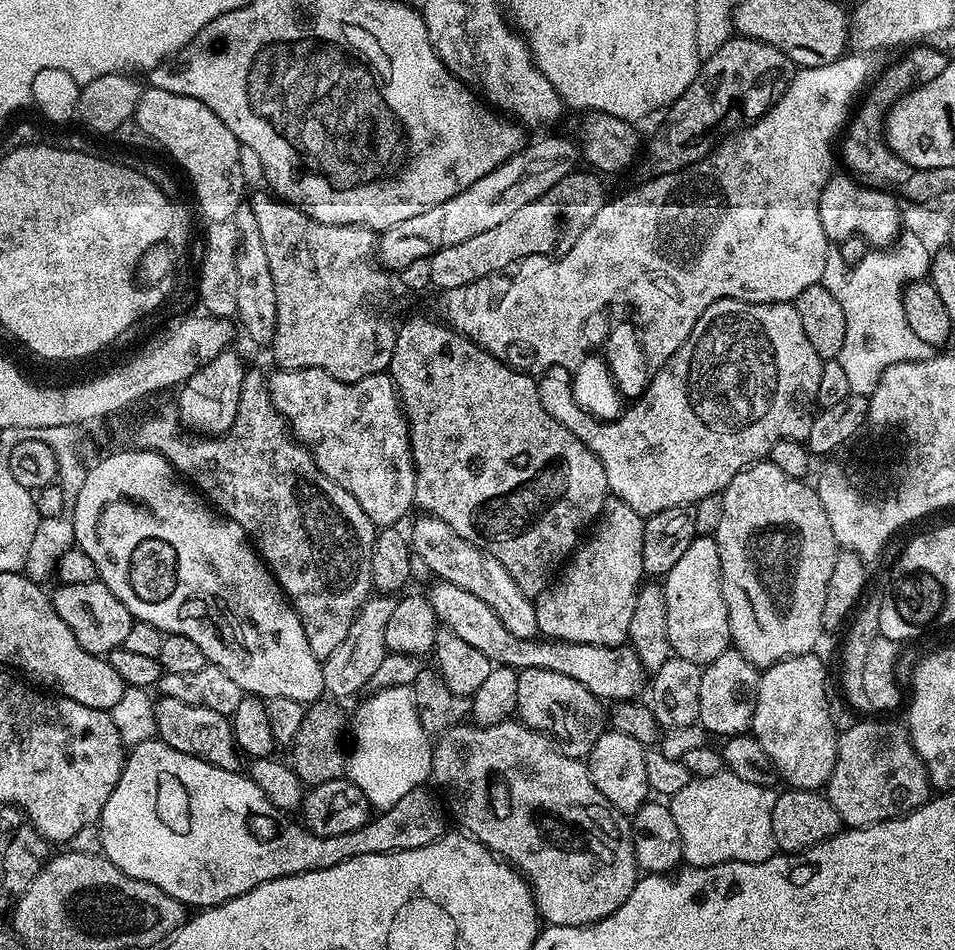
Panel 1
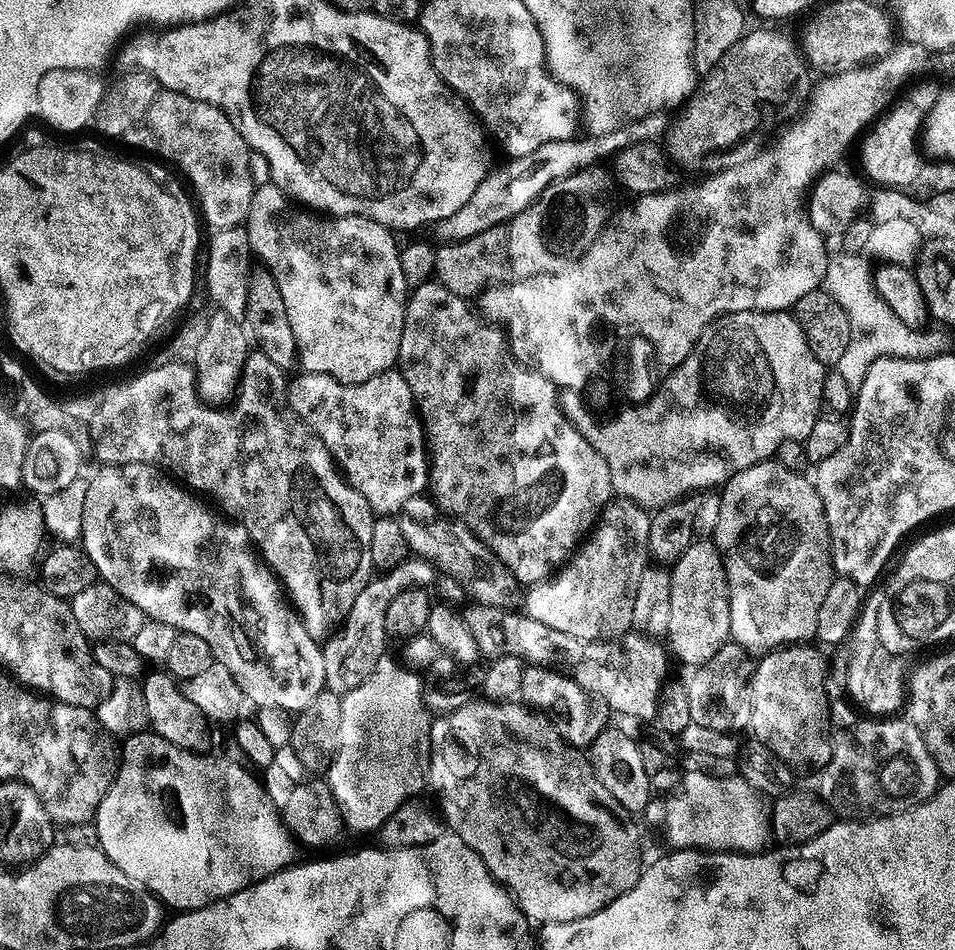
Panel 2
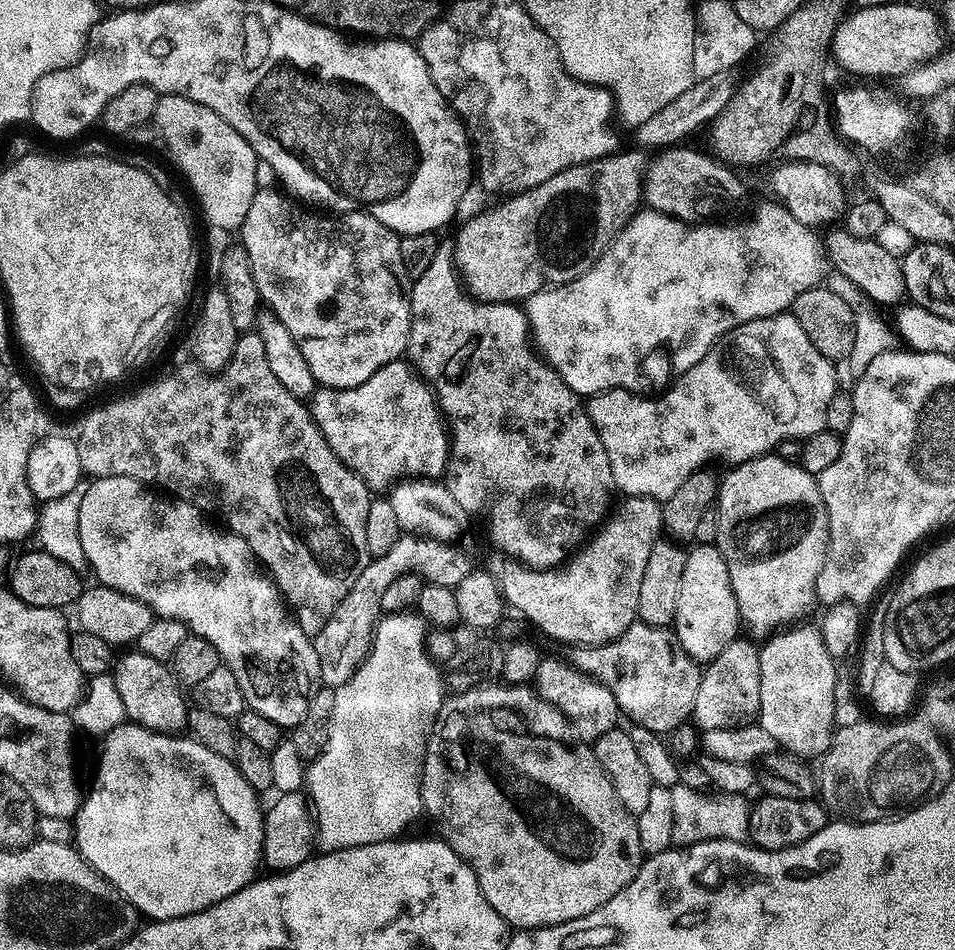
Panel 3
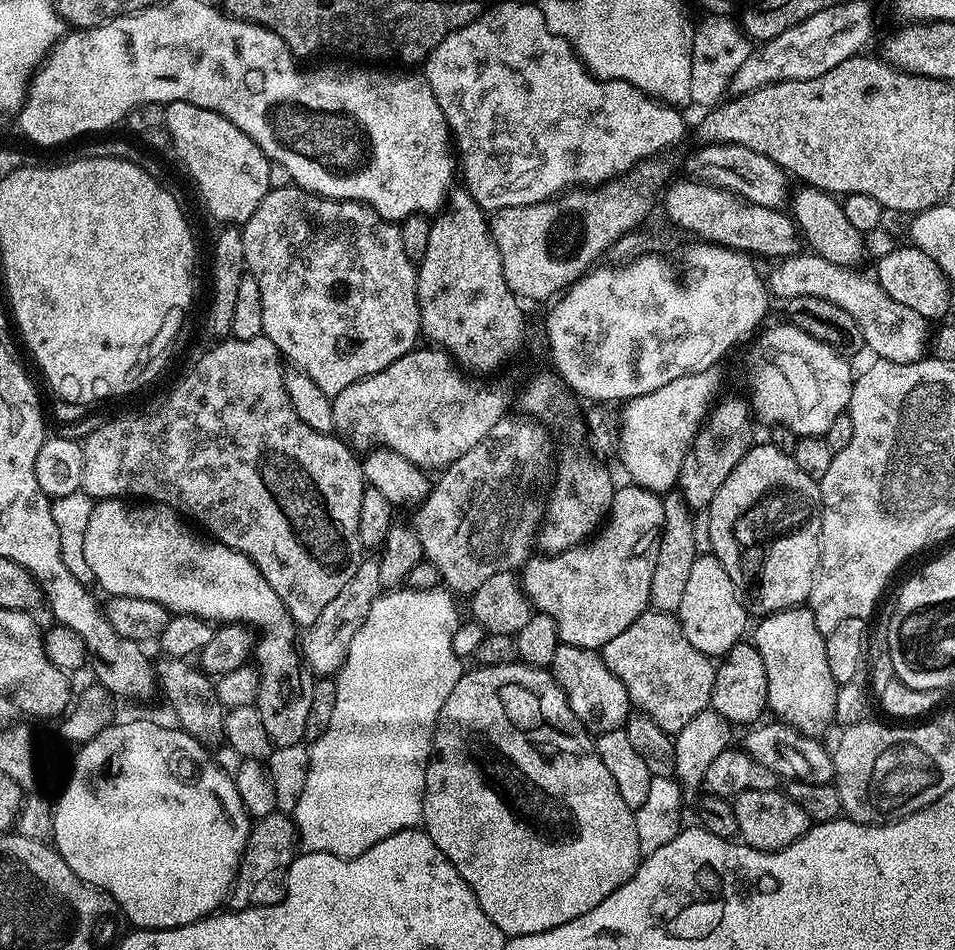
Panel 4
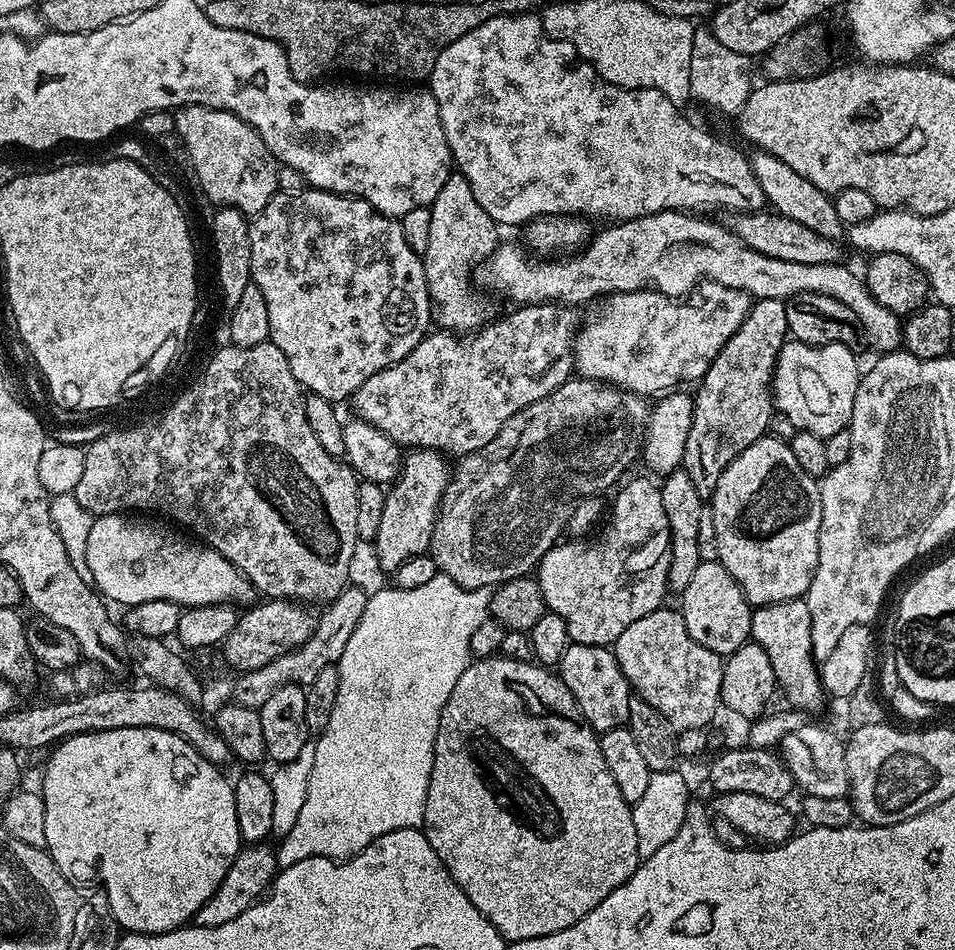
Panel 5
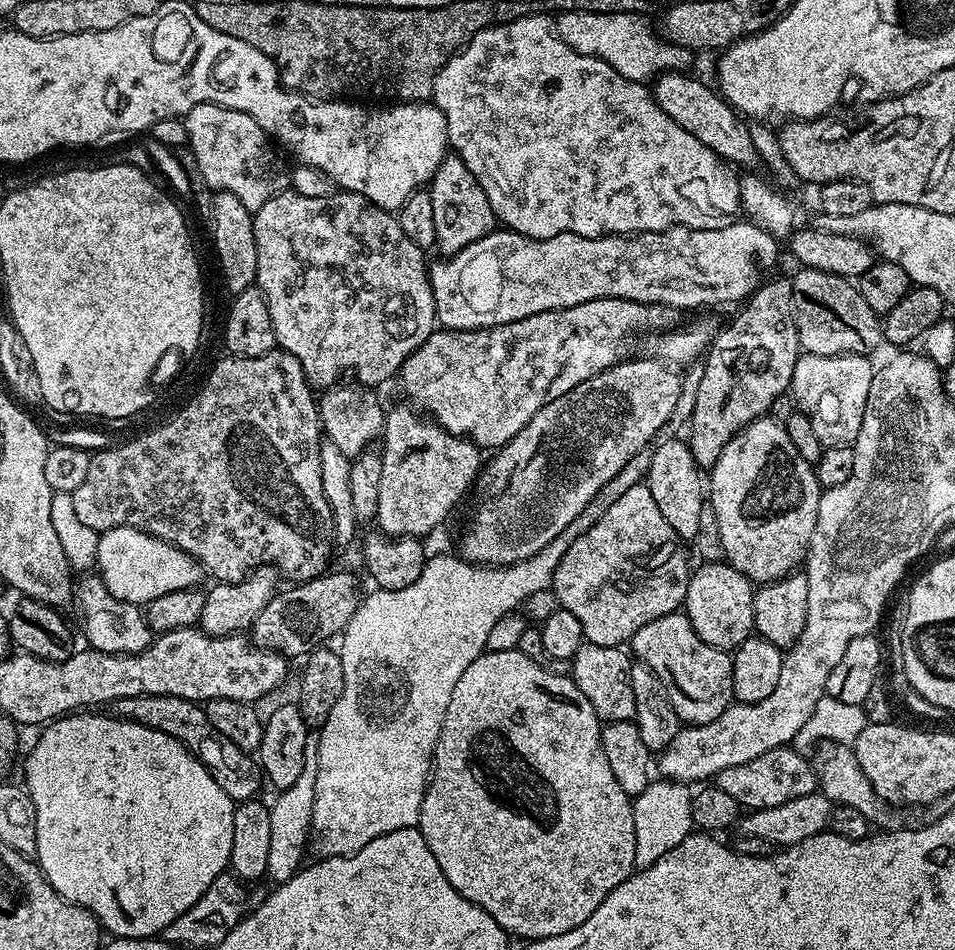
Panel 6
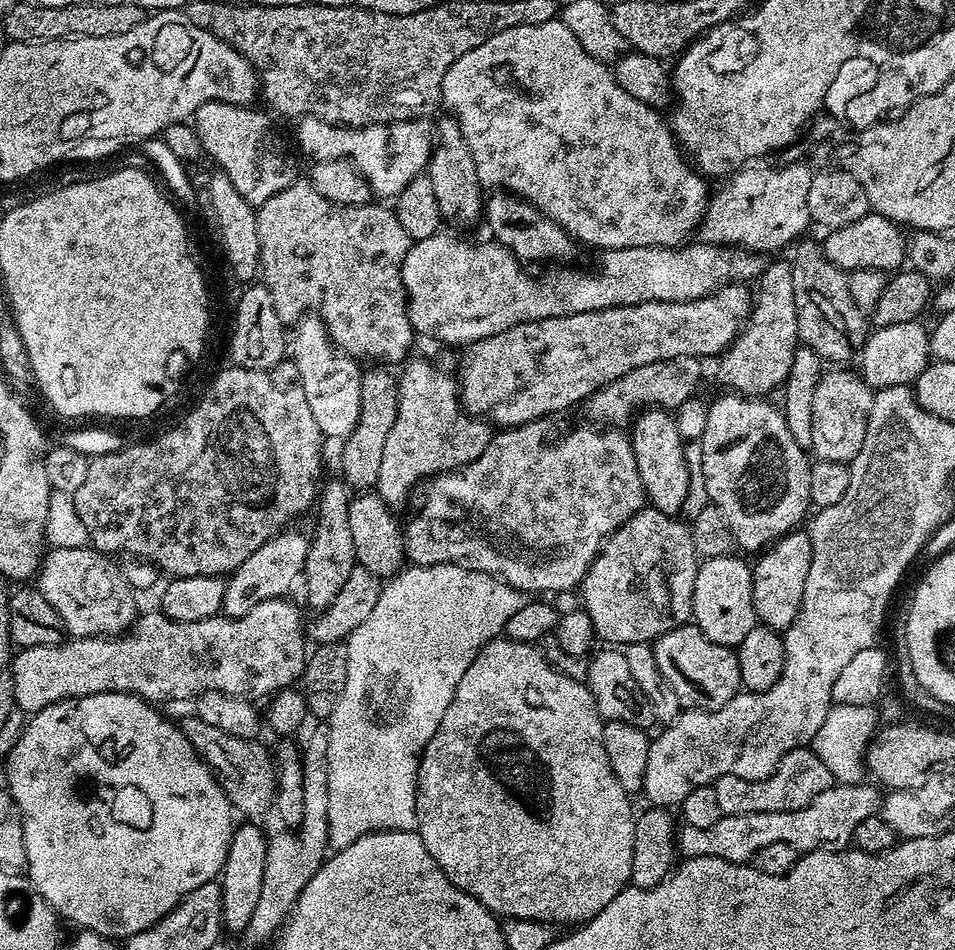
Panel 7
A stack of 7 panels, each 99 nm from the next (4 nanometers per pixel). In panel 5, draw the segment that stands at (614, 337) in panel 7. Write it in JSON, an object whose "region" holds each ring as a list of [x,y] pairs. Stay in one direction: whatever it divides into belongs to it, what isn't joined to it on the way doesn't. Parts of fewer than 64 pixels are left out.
{"region":[[[549,302],[526,304],[512,311],[516,312],[501,320],[493,319],[463,338],[447,330],[429,331],[406,358],[394,362],[386,370],[378,370],[374,378],[362,382],[350,400],[356,407],[355,415],[385,432],[404,450],[433,448],[449,457],[463,458],[486,446],[486,442],[494,442],[498,430],[502,430],[514,414],[546,398],[574,376],[572,341],[578,331],[577,309]]]}

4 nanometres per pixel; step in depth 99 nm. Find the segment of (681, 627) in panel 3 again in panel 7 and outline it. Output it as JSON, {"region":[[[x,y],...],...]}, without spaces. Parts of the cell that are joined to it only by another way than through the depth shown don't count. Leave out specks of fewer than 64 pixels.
{"region":[[[735,555],[714,557],[705,559],[697,567],[692,584],[692,616],[697,628],[706,634],[706,638],[714,644],[721,644],[727,648],[735,649],[750,634],[752,628],[757,627],[756,611],[754,610],[754,598],[752,597],[752,570],[746,563],[735,560]]]}

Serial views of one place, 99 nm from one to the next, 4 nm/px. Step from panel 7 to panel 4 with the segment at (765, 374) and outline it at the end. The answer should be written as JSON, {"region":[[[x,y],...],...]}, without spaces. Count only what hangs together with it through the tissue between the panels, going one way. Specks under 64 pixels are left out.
{"region":[[[726,400],[719,404],[717,403],[709,411],[707,420],[700,425],[700,432],[694,438],[694,442],[682,462],[682,470],[678,481],[678,495],[692,510],[707,509],[711,506],[714,494],[718,494],[722,482],[726,482],[726,478],[730,478],[730,470],[734,470],[734,466],[738,466],[738,462],[742,462],[742,458],[747,454],[750,445],[753,443],[753,421],[750,419],[749,405],[745,401],[743,404],[740,400]]]}

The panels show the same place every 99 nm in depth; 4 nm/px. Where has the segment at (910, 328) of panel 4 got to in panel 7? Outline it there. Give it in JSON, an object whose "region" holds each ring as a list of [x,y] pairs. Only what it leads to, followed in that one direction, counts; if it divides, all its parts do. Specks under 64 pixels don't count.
{"region":[[[437,234],[415,241],[404,256],[400,277],[404,283],[406,307],[413,329],[419,335],[421,332],[424,336],[433,336],[436,340],[459,346],[484,340],[531,320],[545,320],[603,308],[621,308],[624,304],[645,304],[655,300],[697,300],[723,284],[755,281],[769,262],[769,257],[763,251],[753,251],[751,248],[684,242],[670,248],[659,248],[657,244],[610,248],[599,253],[600,261],[593,272],[579,272],[576,268],[552,268],[541,276],[531,276],[527,272],[529,269],[500,243],[459,244],[454,237],[444,235]]]}

